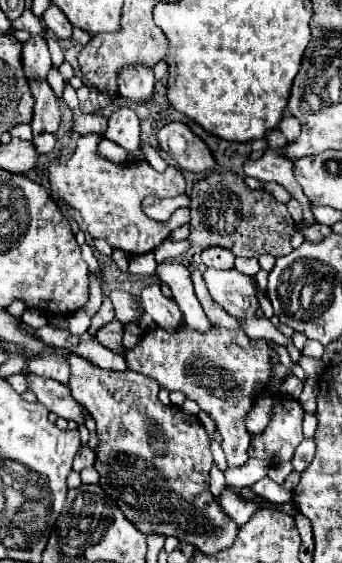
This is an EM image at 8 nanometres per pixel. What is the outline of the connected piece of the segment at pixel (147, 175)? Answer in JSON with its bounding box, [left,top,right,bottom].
[49,136,189,256]

